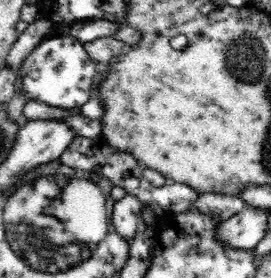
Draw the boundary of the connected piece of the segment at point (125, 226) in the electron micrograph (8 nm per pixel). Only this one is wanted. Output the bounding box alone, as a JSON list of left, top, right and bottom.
[110,195,142,241]

